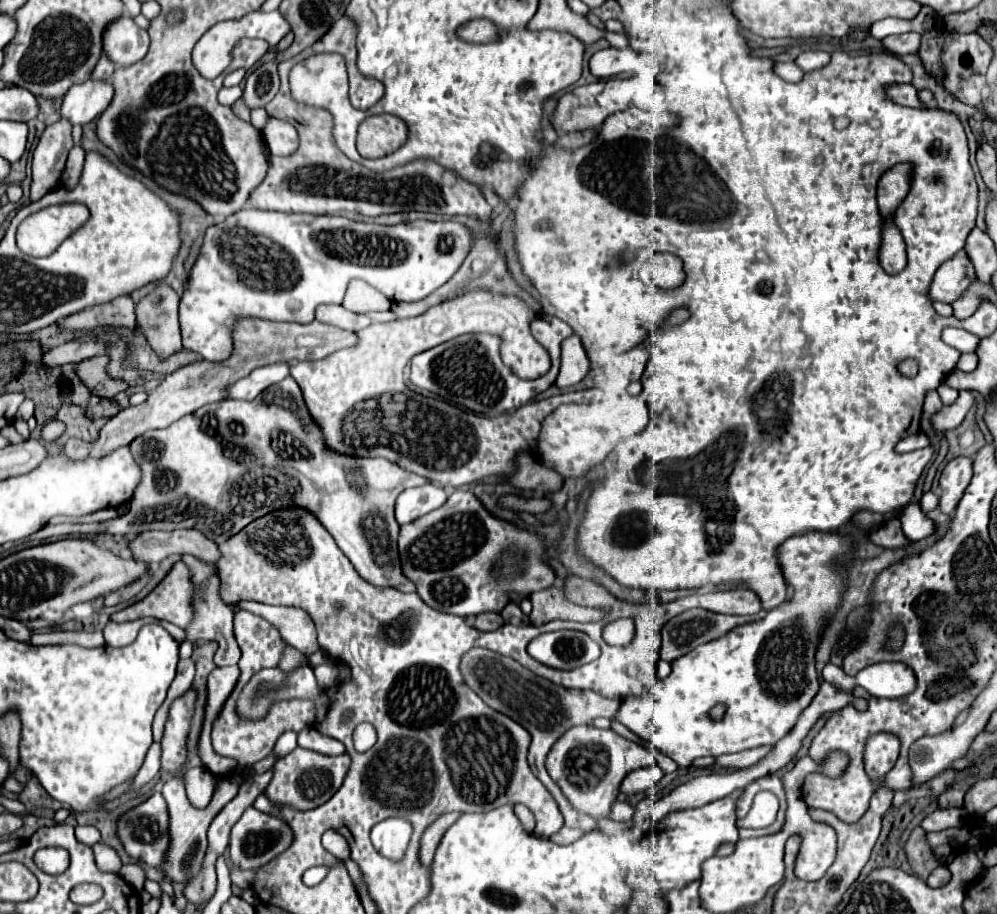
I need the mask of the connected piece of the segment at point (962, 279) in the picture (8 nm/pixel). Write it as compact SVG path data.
M959 251L953 259L945 261L929 287L929 297L931 301L941 301L941 303L953 303L965 289L967 285L975 279L973 275L973 265L965 251Z

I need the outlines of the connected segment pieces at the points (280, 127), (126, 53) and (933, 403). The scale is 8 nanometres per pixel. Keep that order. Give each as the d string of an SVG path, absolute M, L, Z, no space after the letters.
M271 117L261 133L263 133L263 139L273 155L291 155L299 147L295 127L285 123L285 121Z
M123 15L119 21L107 25L103 33L103 53L117 67L129 67L141 61L147 55L147 49L149 45L143 45L141 29L129 15Z
M929 391L929 393L925 395L925 417L931 417L931 415L937 413L941 407L943 407L943 403L941 403L937 391Z

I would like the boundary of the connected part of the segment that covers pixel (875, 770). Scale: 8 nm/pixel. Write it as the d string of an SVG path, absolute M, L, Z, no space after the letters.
M873 733L865 743L865 771L871 779L883 777L897 761L901 749L899 737L893 733Z

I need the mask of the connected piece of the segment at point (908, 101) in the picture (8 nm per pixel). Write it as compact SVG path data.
M893 83L893 85L885 85L885 95L897 103L897 105L905 105L905 107L923 107L917 99L917 89L909 83Z

